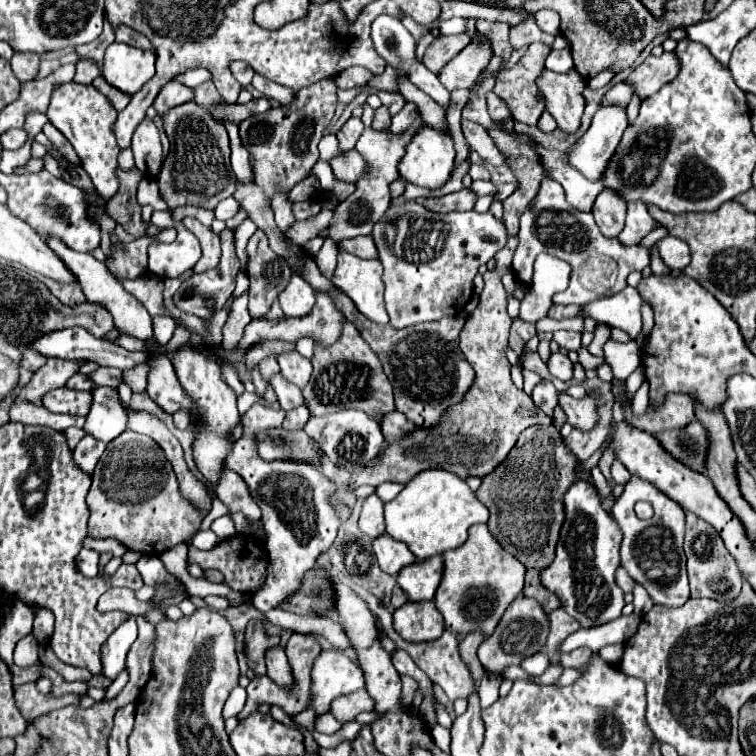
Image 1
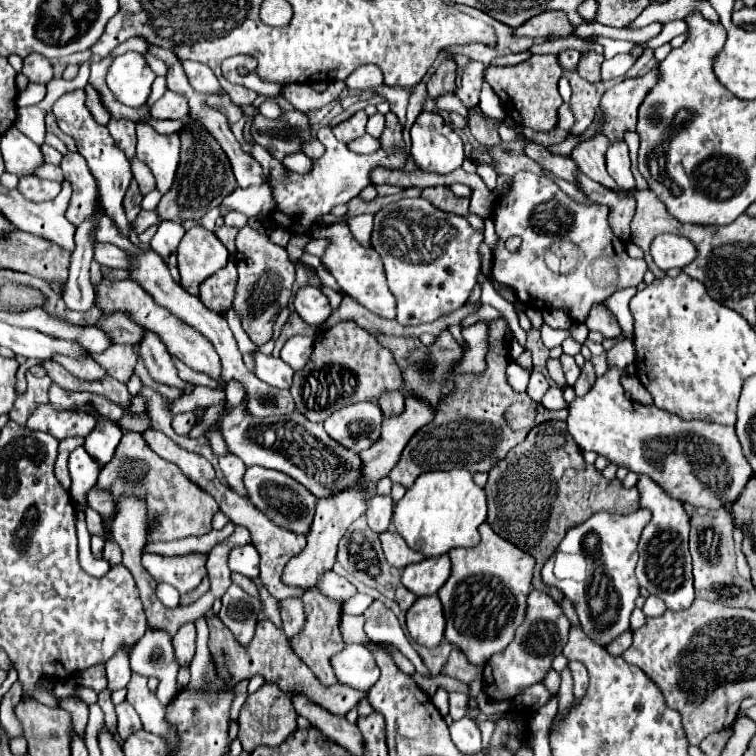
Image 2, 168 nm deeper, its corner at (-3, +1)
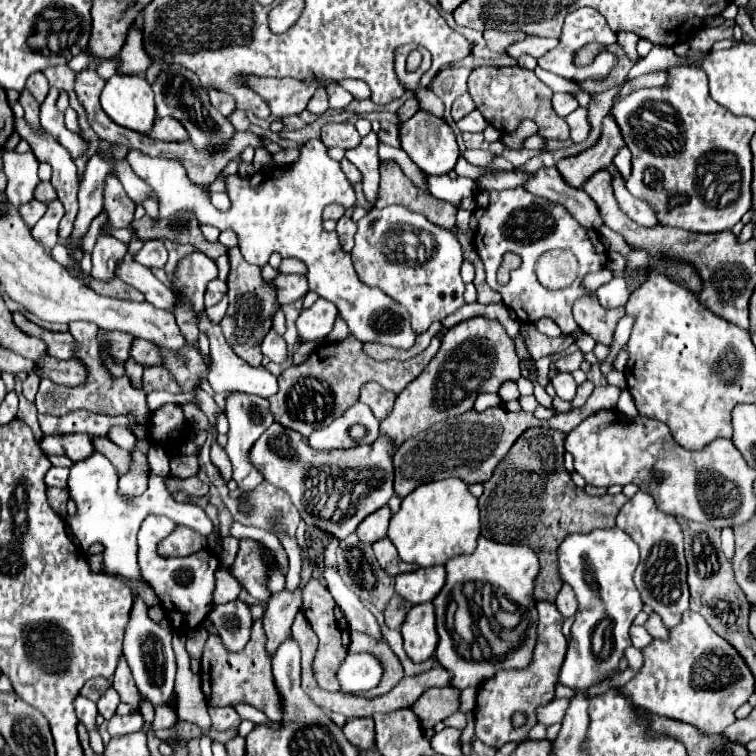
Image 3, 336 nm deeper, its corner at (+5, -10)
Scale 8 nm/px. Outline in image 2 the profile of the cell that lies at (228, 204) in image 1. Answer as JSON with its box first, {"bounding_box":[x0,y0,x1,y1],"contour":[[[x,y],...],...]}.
{"bounding_box":[224,211,248,229],"contour":[[[232,211],[232,213],[228,213],[228,215],[224,217],[224,223],[226,223],[228,227],[238,227],[238,229],[242,229],[244,225],[248,225],[248,217],[242,215],[242,213],[238,213],[238,211]]]}

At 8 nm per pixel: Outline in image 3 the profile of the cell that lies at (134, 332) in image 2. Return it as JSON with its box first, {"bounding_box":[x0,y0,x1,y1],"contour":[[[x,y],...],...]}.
{"bounding_box":[130,338,160,366],"contour":[[[136,338],[130,346],[130,358],[142,366],[154,366],[160,364],[160,356],[158,356],[158,348],[154,344],[148,344],[146,340]]]}

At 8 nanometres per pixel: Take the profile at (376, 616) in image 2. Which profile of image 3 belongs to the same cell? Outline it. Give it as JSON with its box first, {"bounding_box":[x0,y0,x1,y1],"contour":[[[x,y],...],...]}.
{"bounding_box":[324,568,386,642],"contour":[[[326,568],[324,570],[324,578],[328,580],[328,588],[330,588],[330,594],[334,596],[336,604],[340,606],[346,622],[348,622],[348,628],[350,632],[362,632],[362,634],[368,634],[370,638],[378,640],[378,642],[386,642],[382,632],[380,632],[380,624],[376,622],[374,614],[362,606],[360,598],[356,594],[352,594],[344,584],[342,584],[342,578],[338,576],[336,570],[330,570]]]}

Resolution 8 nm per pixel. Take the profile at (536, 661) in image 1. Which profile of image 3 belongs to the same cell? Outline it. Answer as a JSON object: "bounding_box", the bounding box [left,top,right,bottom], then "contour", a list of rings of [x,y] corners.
{"bounding_box":[558,528,642,690],"contour":[[[620,528],[592,530],[588,534],[566,536],[558,548],[558,578],[574,590],[578,610],[572,624],[570,652],[558,672],[558,682],[570,688],[588,690],[610,674],[624,650],[630,646],[628,628],[642,610],[640,592],[636,590],[632,576],[638,564],[640,552],[634,540]]]}

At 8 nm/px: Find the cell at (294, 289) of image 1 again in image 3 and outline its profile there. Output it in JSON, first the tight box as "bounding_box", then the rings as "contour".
{"bounding_box":[296,298,338,340],"contour":[[[318,298],[310,308],[302,310],[298,320],[296,320],[296,328],[302,340],[322,340],[330,334],[334,318],[336,318],[338,310],[332,302]]]}

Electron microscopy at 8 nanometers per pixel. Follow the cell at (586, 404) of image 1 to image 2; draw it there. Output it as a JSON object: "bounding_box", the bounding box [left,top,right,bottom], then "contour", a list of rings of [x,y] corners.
{"bounding_box":[566,367,754,509],"contour":[[[608,367],[608,371],[596,379],[588,395],[578,397],[570,403],[570,415],[566,423],[576,445],[582,451],[594,451],[596,455],[606,457],[610,463],[618,467],[626,467],[628,471],[634,471],[638,475],[648,475],[672,499],[678,499],[682,503],[706,509],[722,509],[730,505],[742,493],[744,485],[754,473],[748,465],[748,459],[742,453],[736,429],[708,421],[684,421],[664,409],[658,409],[656,405],[640,405],[628,401],[624,397],[622,385],[618,383],[620,375],[622,371],[618,367]]]}

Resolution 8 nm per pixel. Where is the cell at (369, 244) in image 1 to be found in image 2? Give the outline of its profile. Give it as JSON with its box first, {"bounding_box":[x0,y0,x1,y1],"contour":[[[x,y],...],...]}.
{"bounding_box":[348,213,372,247],"contour":[[[364,213],[364,215],[354,215],[348,219],[348,227],[352,231],[352,235],[364,243],[366,247],[370,247],[370,233],[372,233],[372,215]]]}

